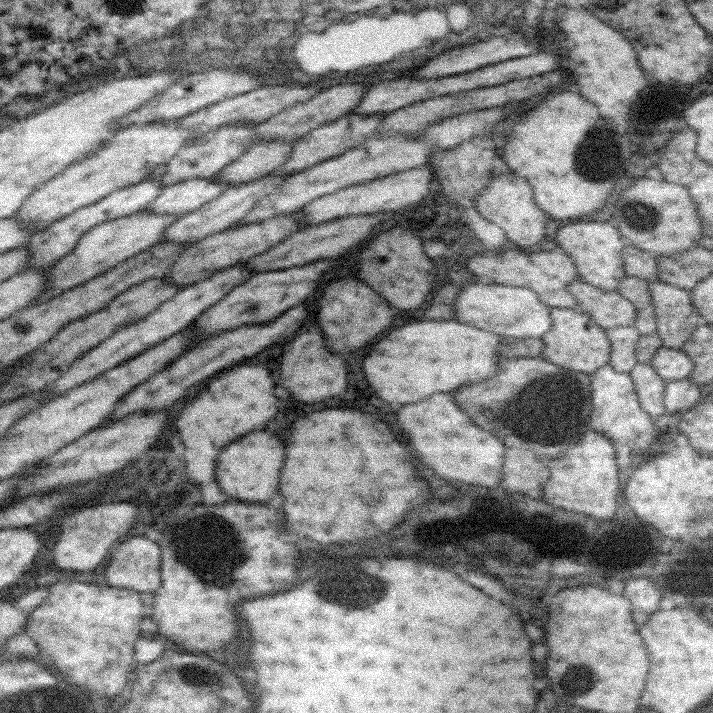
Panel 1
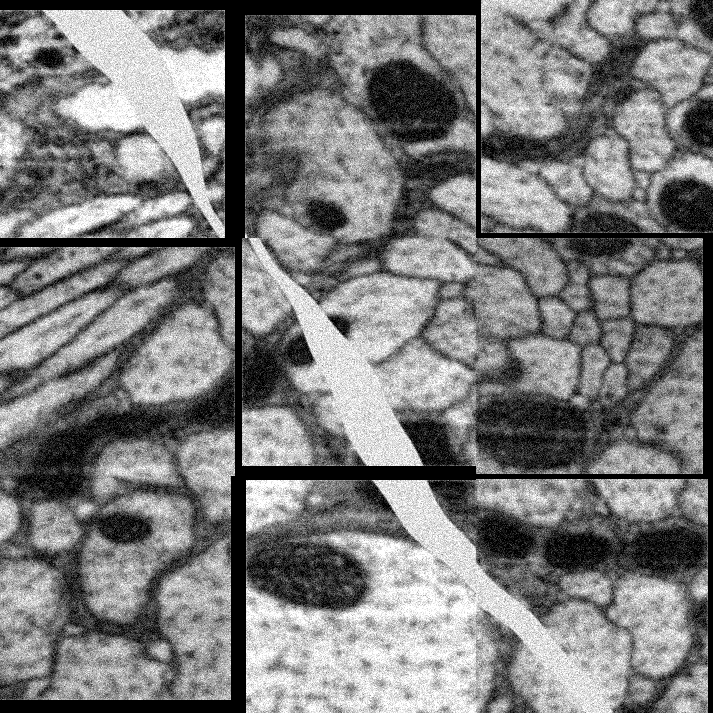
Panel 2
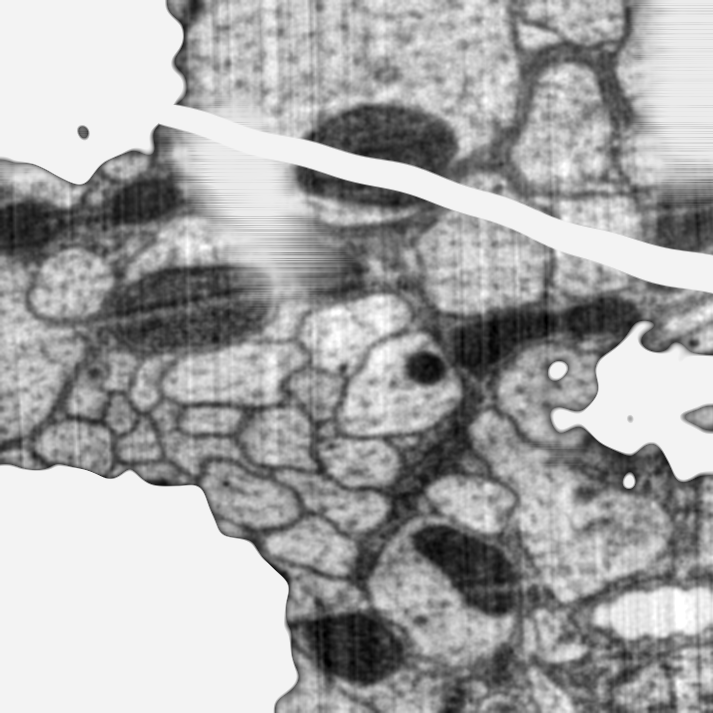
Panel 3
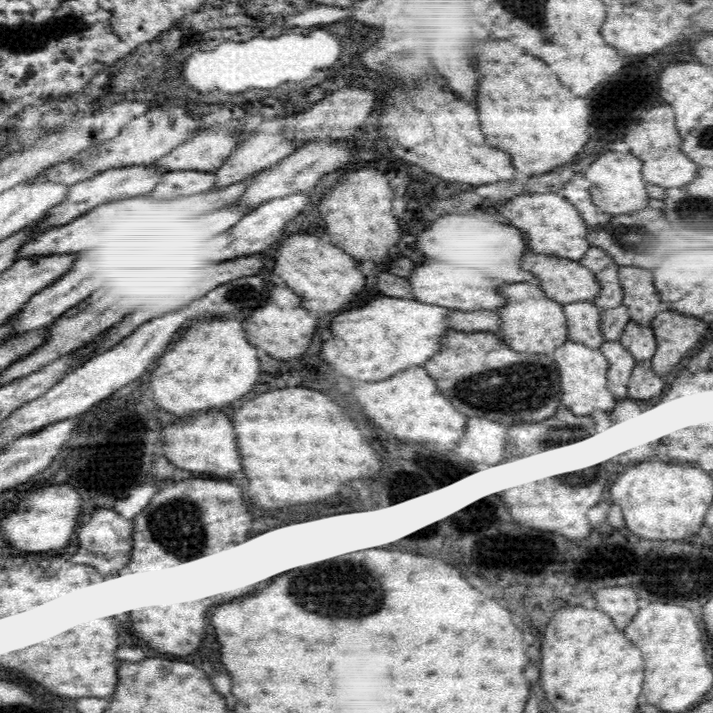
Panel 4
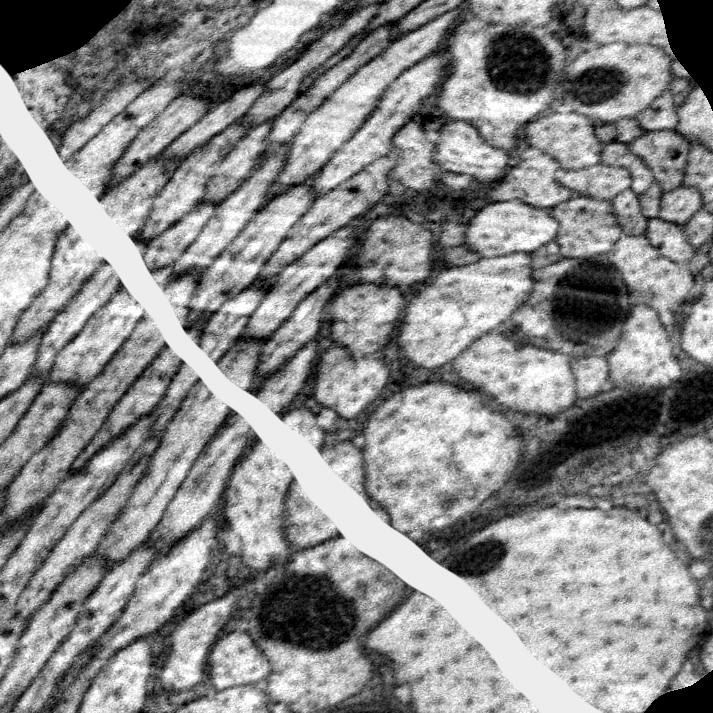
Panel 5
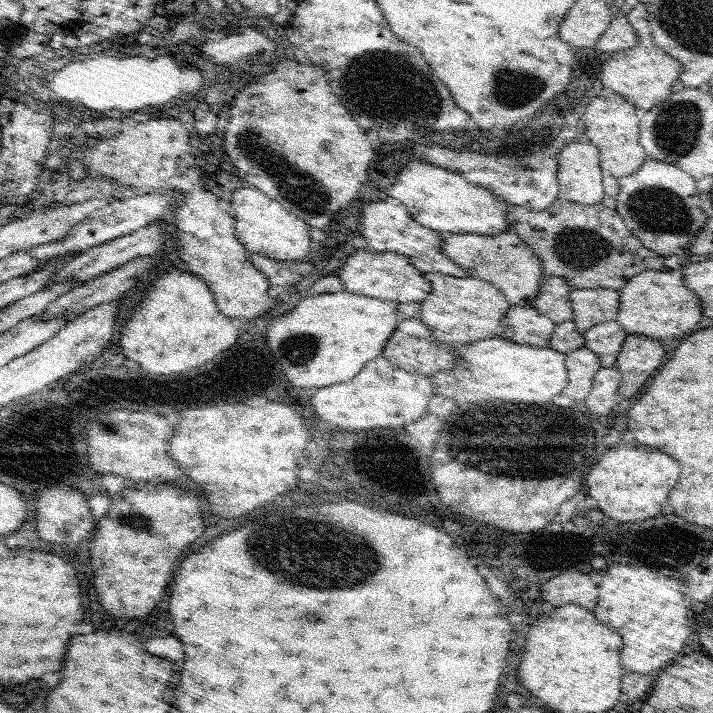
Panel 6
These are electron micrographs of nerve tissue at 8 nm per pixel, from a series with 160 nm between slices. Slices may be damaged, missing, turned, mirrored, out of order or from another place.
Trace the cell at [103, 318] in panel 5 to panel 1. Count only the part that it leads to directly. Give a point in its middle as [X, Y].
[103, 247]

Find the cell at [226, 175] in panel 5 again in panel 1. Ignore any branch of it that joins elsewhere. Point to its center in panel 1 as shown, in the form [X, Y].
[265, 157]

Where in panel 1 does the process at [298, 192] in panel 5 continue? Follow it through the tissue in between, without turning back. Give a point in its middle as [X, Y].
[200, 261]

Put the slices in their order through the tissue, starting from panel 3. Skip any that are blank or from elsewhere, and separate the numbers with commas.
3, 6, 2, 4, 1, 5

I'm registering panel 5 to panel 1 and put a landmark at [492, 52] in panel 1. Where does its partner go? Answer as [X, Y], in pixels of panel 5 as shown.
[361, 10]

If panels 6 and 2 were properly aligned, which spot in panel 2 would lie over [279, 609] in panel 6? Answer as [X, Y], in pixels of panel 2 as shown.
[274, 623]

